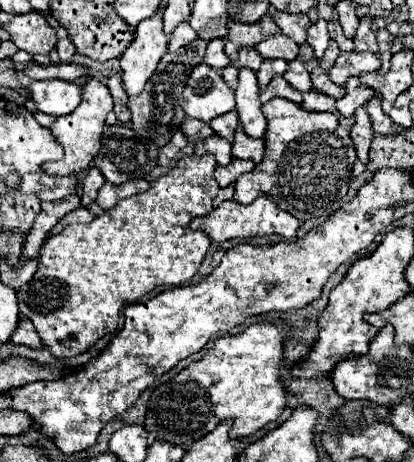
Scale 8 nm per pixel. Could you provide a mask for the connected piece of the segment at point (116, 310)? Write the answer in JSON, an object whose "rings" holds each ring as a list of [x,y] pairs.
{"rings":[[[212,153],[186,155],[170,173],[156,179],[148,191],[118,201],[114,209],[96,217],[92,223],[68,225],[58,235],[46,239],[38,255],[38,271],[28,285],[18,289],[18,295],[20,313],[34,323],[42,343],[56,357],[74,357],[84,353],[98,339],[116,331],[118,315],[124,307],[140,301],[160,285],[182,285],[196,275],[210,247],[210,237],[202,231],[192,231],[188,223],[192,217],[206,215],[214,209],[212,201],[220,189],[214,179],[214,169],[216,157]]]}

